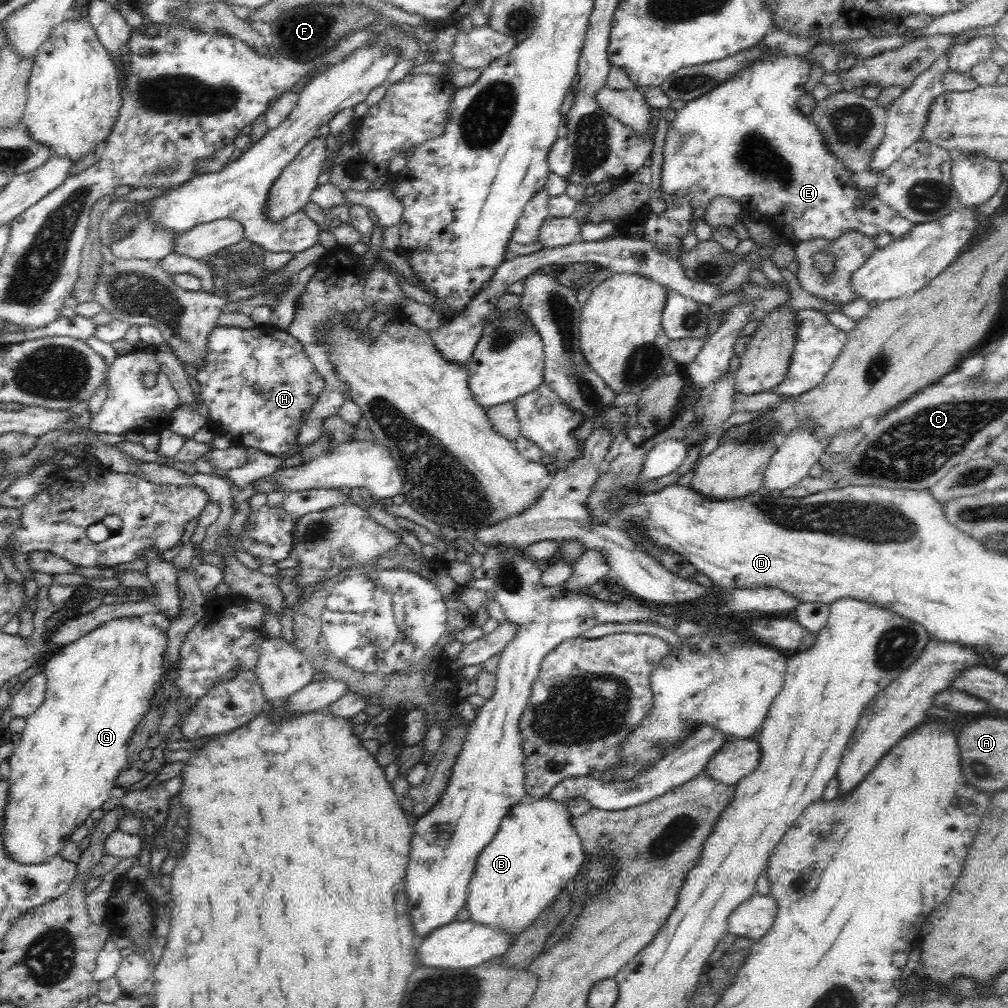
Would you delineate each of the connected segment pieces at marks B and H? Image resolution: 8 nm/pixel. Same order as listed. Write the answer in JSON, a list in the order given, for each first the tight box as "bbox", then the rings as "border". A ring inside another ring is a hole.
[{"bbox":[464,797,585,938],"border":[[[548,797],[539,798],[536,802],[528,804],[520,803],[509,810],[509,813],[500,823],[498,832],[494,835],[492,842],[489,842],[488,846],[485,846],[484,850],[478,855],[474,873],[468,882],[468,895],[464,908],[468,910],[470,922],[508,933],[512,938],[518,933],[524,933],[530,926],[532,926],[532,924],[534,924],[535,920],[542,914],[542,911],[551,904],[552,900],[556,899],[561,894],[562,890],[567,887],[567,883],[573,880],[583,864],[585,852],[583,851],[578,833],[572,829],[570,816],[571,814],[566,811],[566,805],[564,803],[558,803]]]},{"bbox":[195,325,325,455],"border":[[[218,325],[208,337],[206,364],[195,372],[201,401],[208,410],[208,428],[213,434],[231,434],[233,447],[253,447],[268,455],[287,453],[303,424],[304,411],[315,404],[325,386],[305,353],[303,344],[287,330],[255,326],[251,329]]]}]

